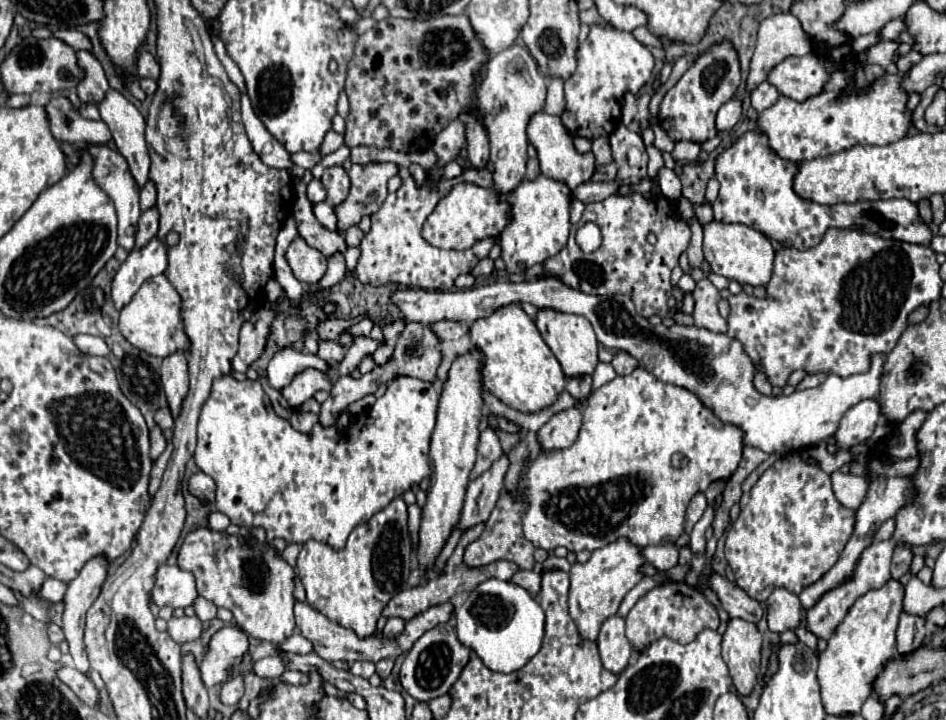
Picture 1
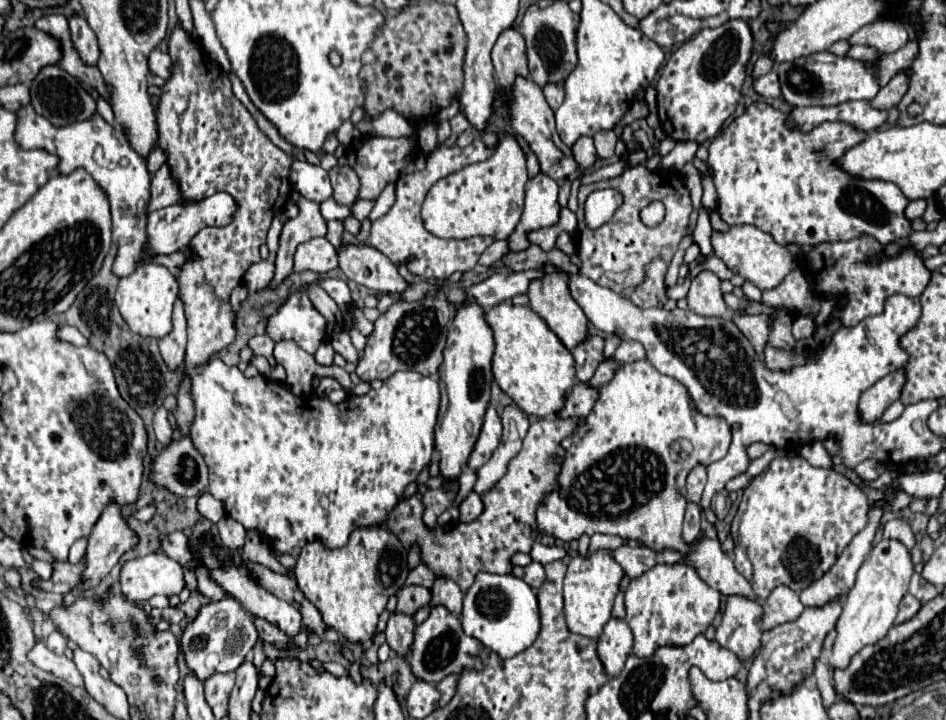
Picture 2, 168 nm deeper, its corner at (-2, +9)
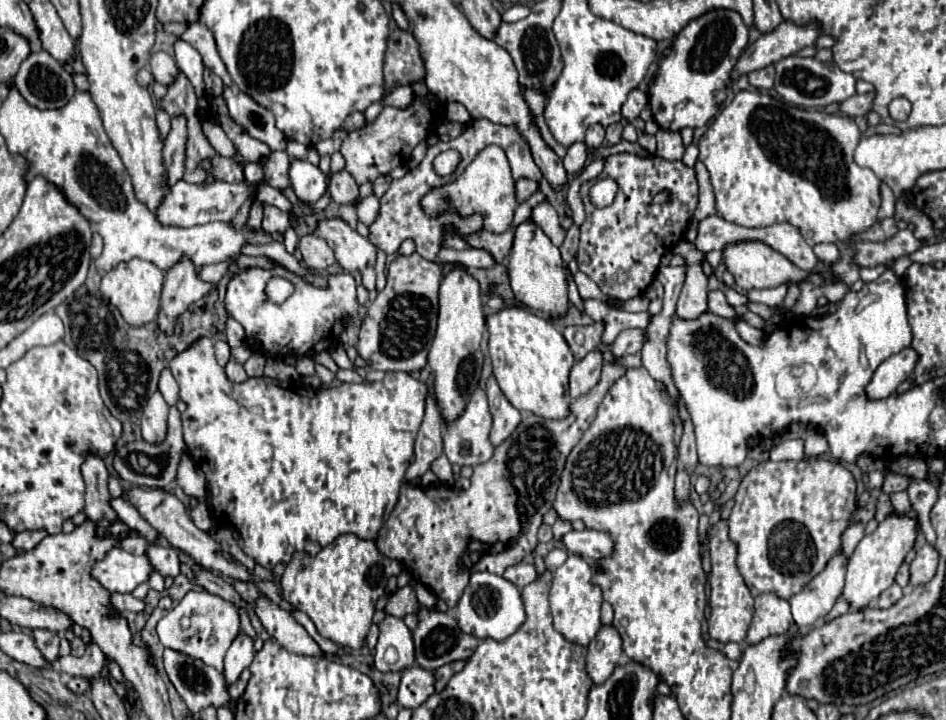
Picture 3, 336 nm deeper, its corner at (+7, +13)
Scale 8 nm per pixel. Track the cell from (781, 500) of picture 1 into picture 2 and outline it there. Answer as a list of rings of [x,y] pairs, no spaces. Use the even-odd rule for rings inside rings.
[[[779,456],[765,472],[751,480],[743,490],[739,510],[731,524],[731,536],[735,542],[735,568],[753,586],[759,600],[765,600],[779,584],[789,586],[795,592],[807,588],[813,580],[821,578],[851,542],[851,538],[867,524],[869,502],[863,490],[849,478],[835,470],[815,468],[801,456]]]

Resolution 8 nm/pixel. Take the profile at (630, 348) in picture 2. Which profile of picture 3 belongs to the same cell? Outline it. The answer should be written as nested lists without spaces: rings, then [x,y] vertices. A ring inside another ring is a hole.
[[[640,328],[622,330],[612,344],[612,354],[618,358],[626,354],[638,354],[642,350],[642,344],[644,344],[644,332]]]

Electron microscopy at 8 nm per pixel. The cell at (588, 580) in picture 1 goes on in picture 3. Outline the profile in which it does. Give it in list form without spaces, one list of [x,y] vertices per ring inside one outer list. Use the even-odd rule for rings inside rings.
[[[570,554],[568,560],[556,570],[552,578],[552,588],[550,588],[550,610],[554,616],[554,628],[566,640],[580,646],[588,646],[600,628],[602,592],[590,580],[592,580],[590,564],[582,556]]]

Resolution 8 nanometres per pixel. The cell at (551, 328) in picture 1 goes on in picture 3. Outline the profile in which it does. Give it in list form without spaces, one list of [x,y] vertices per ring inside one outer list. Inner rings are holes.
[[[532,218],[518,224],[514,230],[514,244],[508,256],[508,274],[510,274],[512,292],[518,302],[536,312],[542,312],[548,318],[566,314],[570,302],[568,302],[568,282],[566,282],[566,272],[562,268],[560,250],[550,242],[550,238],[542,232],[542,228],[534,224]]]

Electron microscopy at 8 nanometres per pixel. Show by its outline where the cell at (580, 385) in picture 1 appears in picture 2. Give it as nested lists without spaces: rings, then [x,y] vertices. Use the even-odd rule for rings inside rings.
[[[589,336],[585,342],[581,342],[573,350],[575,372],[577,372],[577,380],[579,382],[587,382],[595,374],[597,366],[603,360],[604,342],[601,336]]]

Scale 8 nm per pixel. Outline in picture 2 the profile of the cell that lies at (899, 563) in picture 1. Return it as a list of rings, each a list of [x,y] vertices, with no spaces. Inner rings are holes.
[[[899,518],[889,520],[889,522],[883,526],[883,538],[899,540],[901,544],[905,544],[907,550],[911,550],[911,548],[915,546],[915,536],[913,536],[909,524],[905,524],[905,522],[899,520]]]

